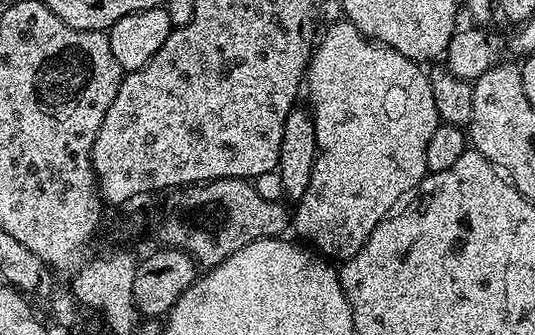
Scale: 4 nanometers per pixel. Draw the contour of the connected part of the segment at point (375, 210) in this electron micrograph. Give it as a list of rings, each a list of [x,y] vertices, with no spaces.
[[[339,20],[325,31],[324,42],[315,46],[306,70],[306,97],[308,93],[318,147],[310,187],[294,205],[294,229],[296,225],[295,236],[317,254],[343,263],[364,246],[374,227],[420,186],[420,180],[428,173],[426,147],[430,135],[442,122],[438,107],[434,107],[429,74],[423,73],[417,62],[362,35],[351,21]]]

